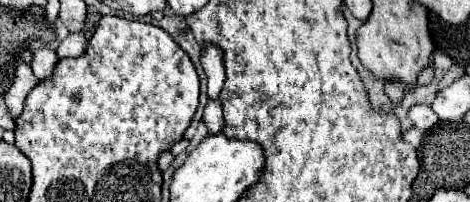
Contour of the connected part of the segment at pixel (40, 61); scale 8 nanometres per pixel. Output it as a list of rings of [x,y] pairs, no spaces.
[[[35,51],[35,53],[33,53],[33,61],[31,61],[31,67],[33,67],[35,77],[37,77],[39,81],[51,77],[55,63],[57,63],[55,51]]]

